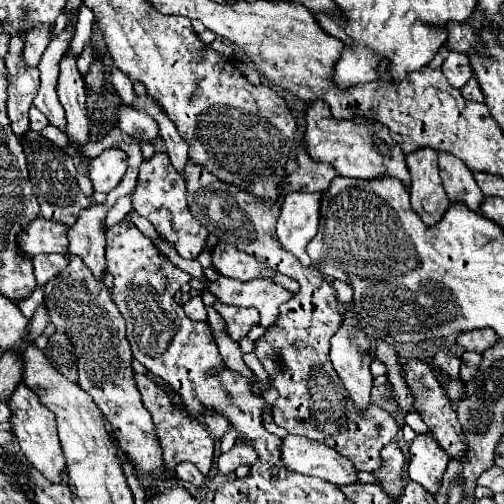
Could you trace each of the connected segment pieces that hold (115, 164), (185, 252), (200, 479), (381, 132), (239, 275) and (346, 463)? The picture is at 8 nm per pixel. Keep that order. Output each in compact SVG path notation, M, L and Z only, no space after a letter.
M104 150L98 158L94 158L90 164L88 164L88 178L92 180L92 188L94 192L104 192L108 194L112 188L116 188L122 180L126 172L126 154L122 150Z
M154 154L150 160L142 162L138 184L132 192L132 202L134 202L132 210L148 218L154 224L156 232L162 236L162 240L170 242L182 258L188 260L198 258L198 254L206 246L208 228L202 228L202 224L196 222L196 218L192 216L186 202L186 184L180 178L180 174L172 170L172 164L168 162L168 154Z
M182 462L178 468L176 468L176 476L184 482L190 482L194 484L196 488L200 488L204 484L204 476L200 474L200 470L196 466L192 466L191 462Z
M314 102L306 114L306 152L314 162L332 164L340 176L362 180L390 176L410 188L406 156L388 134L388 128L380 124L364 124L360 120L336 120L324 102Z
M218 244L212 250L214 268L228 278L250 280L250 278L272 278L272 270L260 262L256 262L250 254L238 250L232 244Z
M288 434L284 438L282 462L298 474L316 476L336 486L358 482L358 470L346 456L322 442L308 440L304 436Z

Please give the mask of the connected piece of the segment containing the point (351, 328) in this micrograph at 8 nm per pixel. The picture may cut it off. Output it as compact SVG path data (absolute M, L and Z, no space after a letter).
M346 314L340 330L332 336L332 348L330 348L330 358L334 364L336 374L340 376L344 388L350 392L350 398L354 400L354 406L362 412L370 406L370 390L372 390L372 374L370 374L370 364L372 356L368 354L368 338L364 330L358 326L358 318L354 314Z

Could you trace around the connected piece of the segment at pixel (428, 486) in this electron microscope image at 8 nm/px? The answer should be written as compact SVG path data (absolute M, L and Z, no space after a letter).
M418 434L410 444L408 476L430 494L438 494L448 460L448 454L440 448L434 436Z

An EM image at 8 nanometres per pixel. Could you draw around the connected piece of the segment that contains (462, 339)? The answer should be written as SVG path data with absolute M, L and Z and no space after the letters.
M480 328L480 330L470 330L462 332L458 336L458 344L464 346L464 350L474 350L474 352L484 352L488 346L494 346L500 338L494 334L492 328Z

